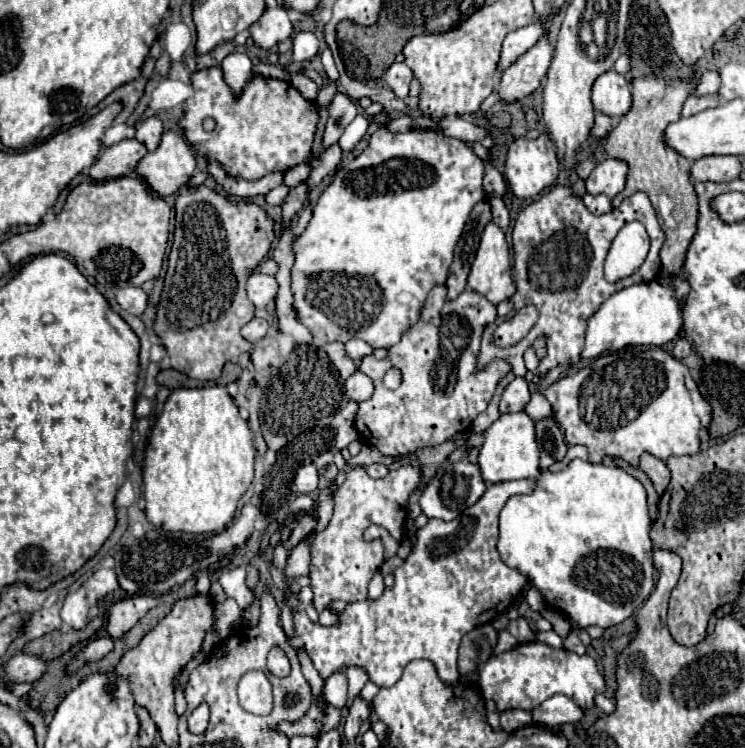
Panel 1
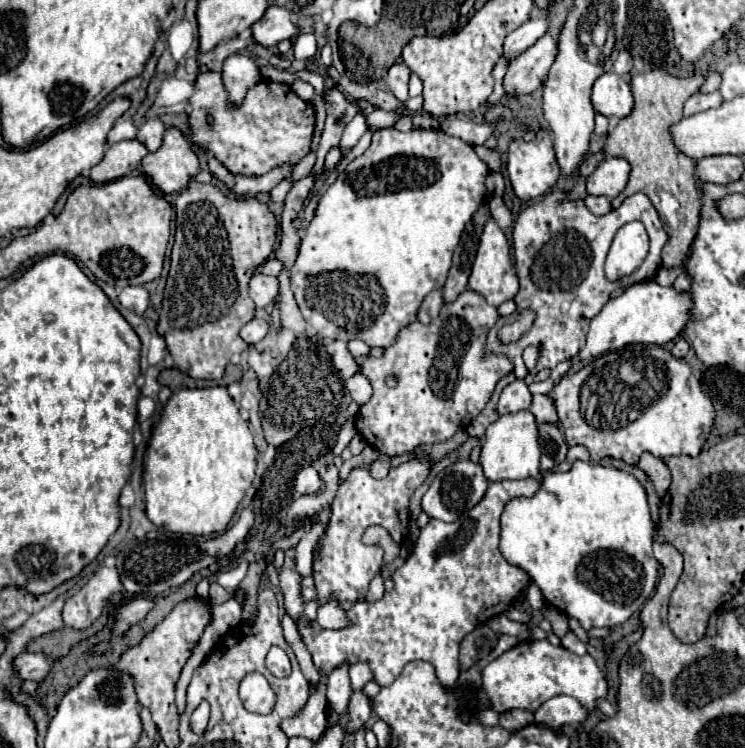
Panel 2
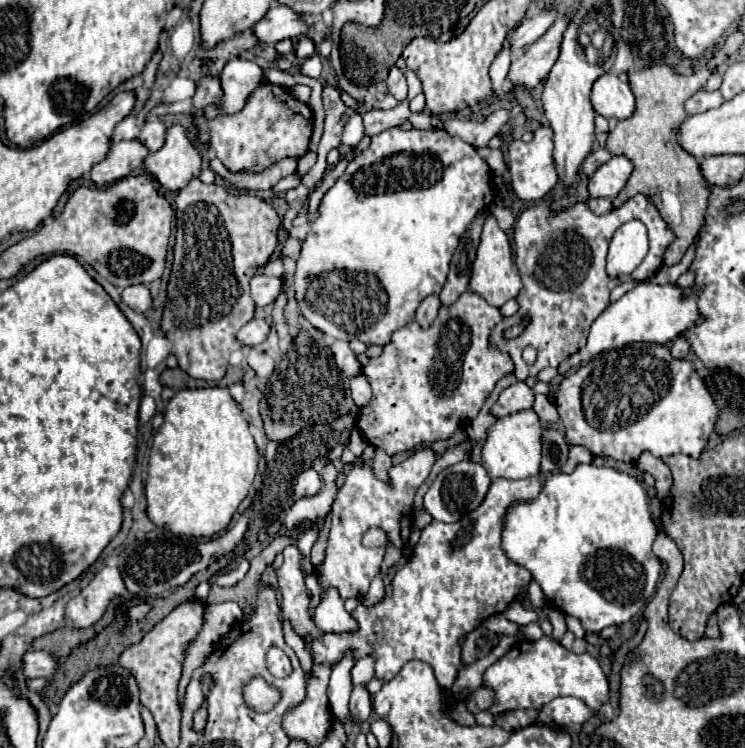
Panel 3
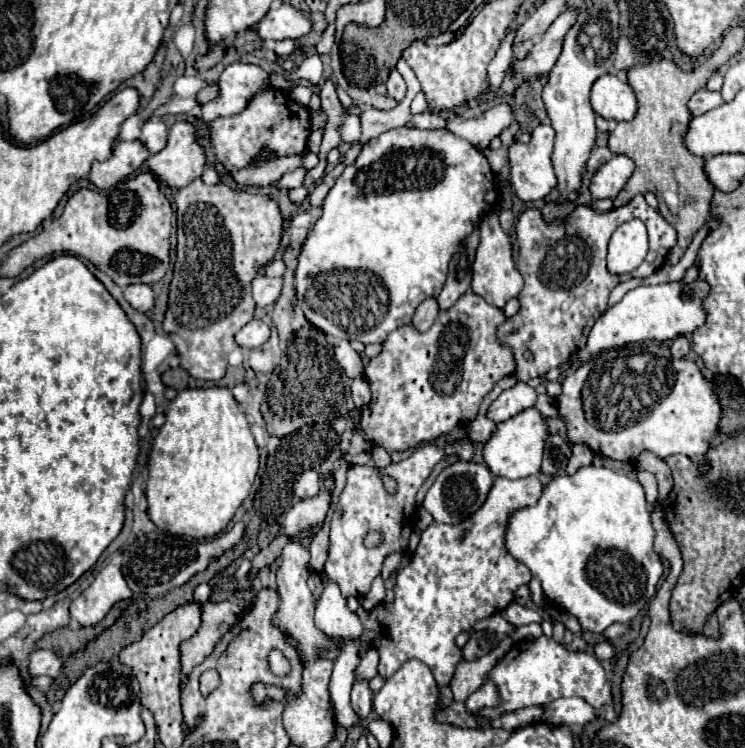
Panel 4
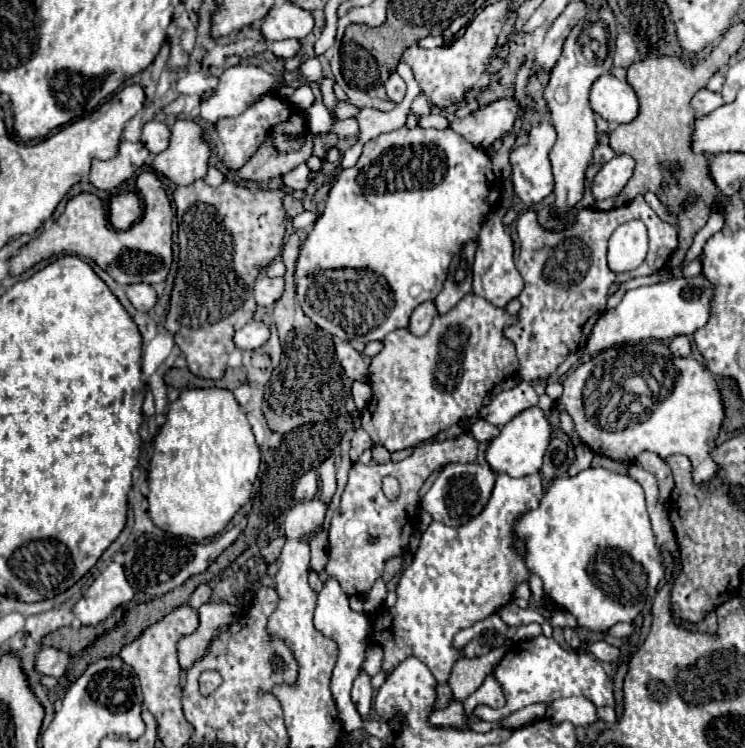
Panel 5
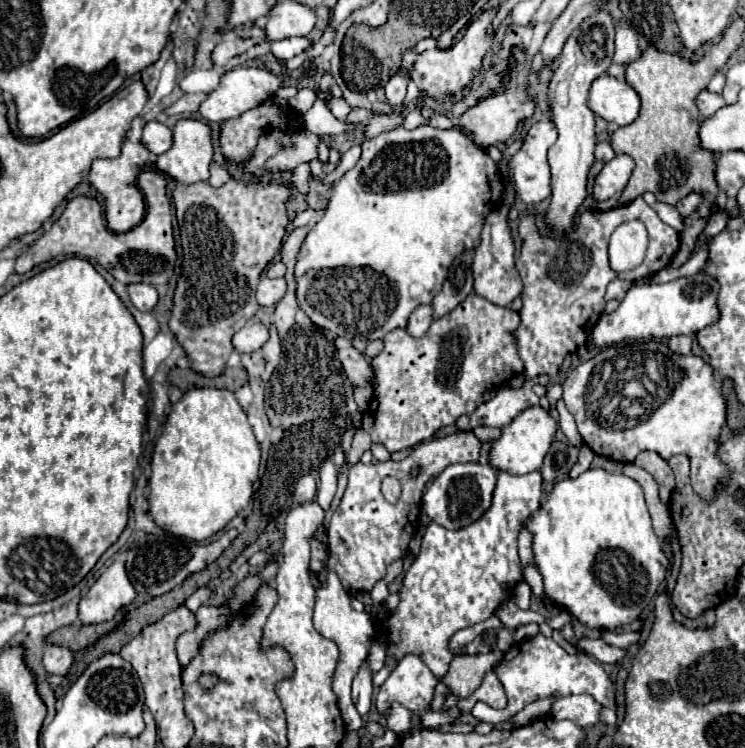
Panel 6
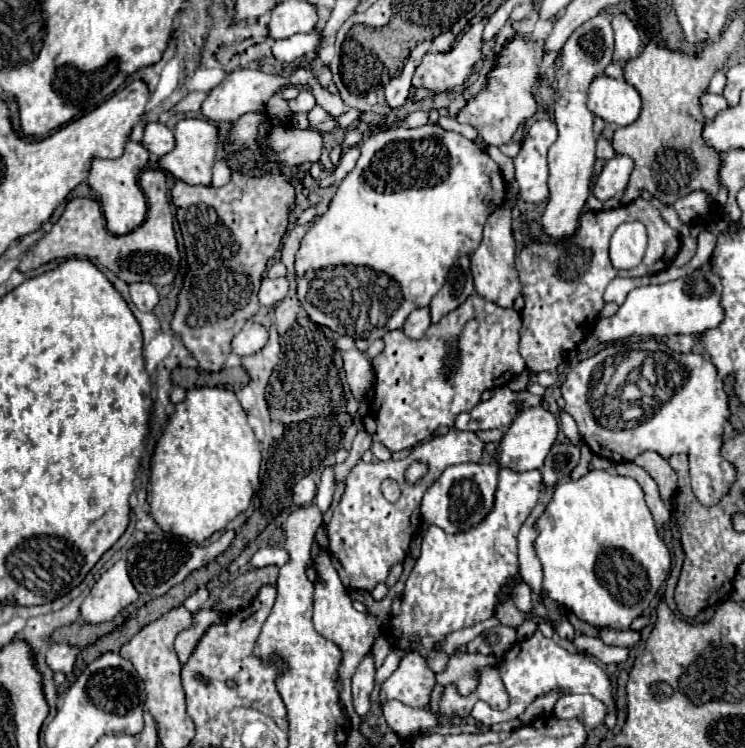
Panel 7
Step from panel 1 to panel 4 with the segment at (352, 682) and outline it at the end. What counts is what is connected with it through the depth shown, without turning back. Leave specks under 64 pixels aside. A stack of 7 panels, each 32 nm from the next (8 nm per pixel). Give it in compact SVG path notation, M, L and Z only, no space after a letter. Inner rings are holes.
M376 648L366 650L366 654L360 660L360 666L356 668L356 678L366 678L372 680L378 674L378 662L380 662L380 654Z

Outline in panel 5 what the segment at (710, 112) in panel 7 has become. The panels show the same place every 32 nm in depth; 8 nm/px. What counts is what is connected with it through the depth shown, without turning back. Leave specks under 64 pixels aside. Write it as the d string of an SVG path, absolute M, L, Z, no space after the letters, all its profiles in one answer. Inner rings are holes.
M702 88L694 98L692 98L692 106L696 110L698 116L706 116L708 112L714 112L716 108L720 108L724 104L722 96L716 92L710 92L706 88Z

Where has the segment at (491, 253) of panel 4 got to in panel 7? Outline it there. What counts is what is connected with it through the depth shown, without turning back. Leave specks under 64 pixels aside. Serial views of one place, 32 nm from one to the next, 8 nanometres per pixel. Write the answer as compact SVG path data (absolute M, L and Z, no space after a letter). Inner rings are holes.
M504 204L488 218L484 226L484 240L476 248L470 260L470 270L474 276L476 292L482 298L502 308L512 308L514 300L520 296L520 280L518 280L518 272L514 266L514 258L516 258L516 242L512 236L512 216L510 216L510 206Z

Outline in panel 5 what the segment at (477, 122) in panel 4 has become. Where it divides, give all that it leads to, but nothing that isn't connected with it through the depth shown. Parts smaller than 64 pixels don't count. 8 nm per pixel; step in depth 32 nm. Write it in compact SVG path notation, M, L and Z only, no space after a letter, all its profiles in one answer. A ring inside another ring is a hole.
M506 96L480 106L476 112L462 120L452 122L452 130L472 142L476 148L490 148L496 140L502 140L514 130L514 122L520 118L520 102L516 96Z

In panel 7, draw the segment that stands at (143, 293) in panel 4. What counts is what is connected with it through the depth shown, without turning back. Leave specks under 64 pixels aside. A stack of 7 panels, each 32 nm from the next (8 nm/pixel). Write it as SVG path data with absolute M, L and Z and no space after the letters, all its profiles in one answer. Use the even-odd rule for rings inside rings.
M148 282L130 284L130 298L138 310L152 312L154 306L158 304L158 290L154 284L148 284Z

